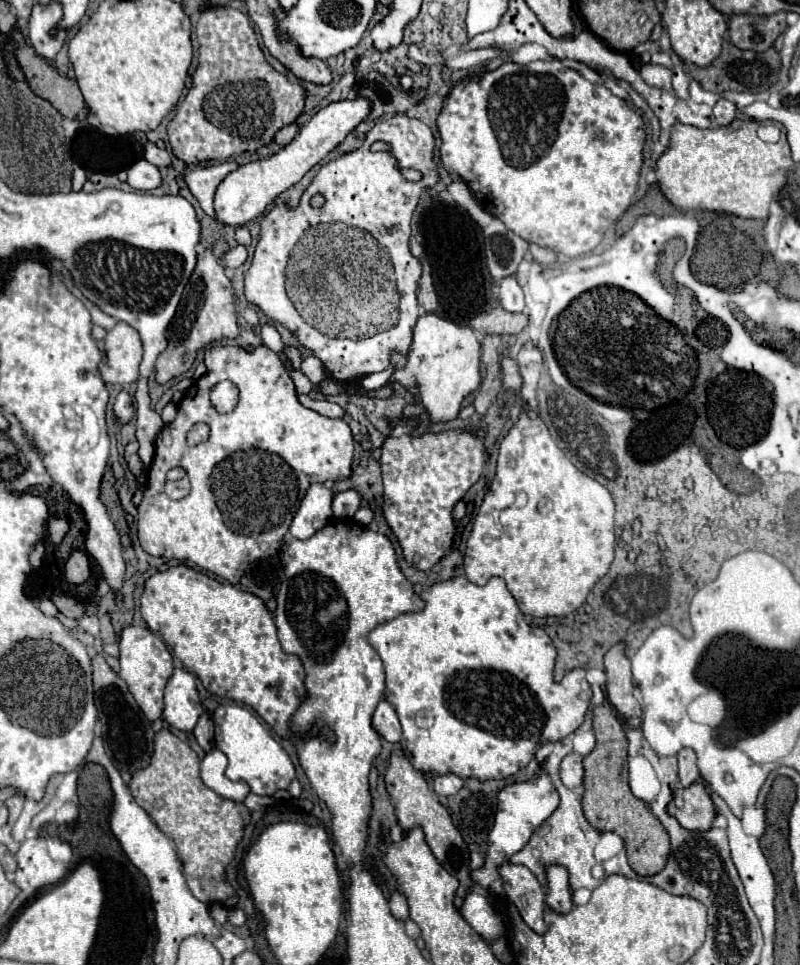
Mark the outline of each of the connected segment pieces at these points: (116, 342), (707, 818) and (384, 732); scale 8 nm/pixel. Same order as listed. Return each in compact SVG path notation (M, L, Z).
M119 322L105 336L105 356L99 364L103 382L107 384L131 384L139 378L143 346L139 334L125 322Z
M701 780L693 782L693 786L689 786L689 788L683 788L683 790L681 790L681 796L683 796L685 806L683 806L683 808L677 808L677 806L671 802L667 806L667 814L673 816L685 830L693 830L693 832L705 832L705 830L709 830L711 824L713 824L713 820L715 820L715 806L713 806L713 802L711 802L711 796L709 796L707 788L701 784Z
M381 700L377 704L375 714L373 714L373 728L387 742L399 742L401 740L401 724L399 724L399 718L395 714L393 704L389 704L387 700Z

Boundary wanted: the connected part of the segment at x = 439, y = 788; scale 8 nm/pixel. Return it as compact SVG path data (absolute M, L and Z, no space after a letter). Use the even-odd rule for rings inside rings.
M445 774L445 776L435 776L433 780L433 788L439 796L453 796L461 790L463 780L455 774Z

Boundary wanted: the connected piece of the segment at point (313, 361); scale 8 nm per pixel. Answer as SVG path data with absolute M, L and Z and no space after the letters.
M307 356L307 358L303 358L299 370L311 380L313 386L317 386L317 384L325 378L325 368L323 368L323 364L321 364L315 356Z

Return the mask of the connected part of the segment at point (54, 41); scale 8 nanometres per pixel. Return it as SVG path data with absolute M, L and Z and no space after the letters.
M51 2L47 6L41 6L41 4L33 6L31 20L29 20L29 42L35 50L35 54L45 60L53 60L53 56L63 46L65 32L59 32L57 36L49 34L49 30L53 26L57 26L57 22L61 20L61 14L63 12L57 2Z

